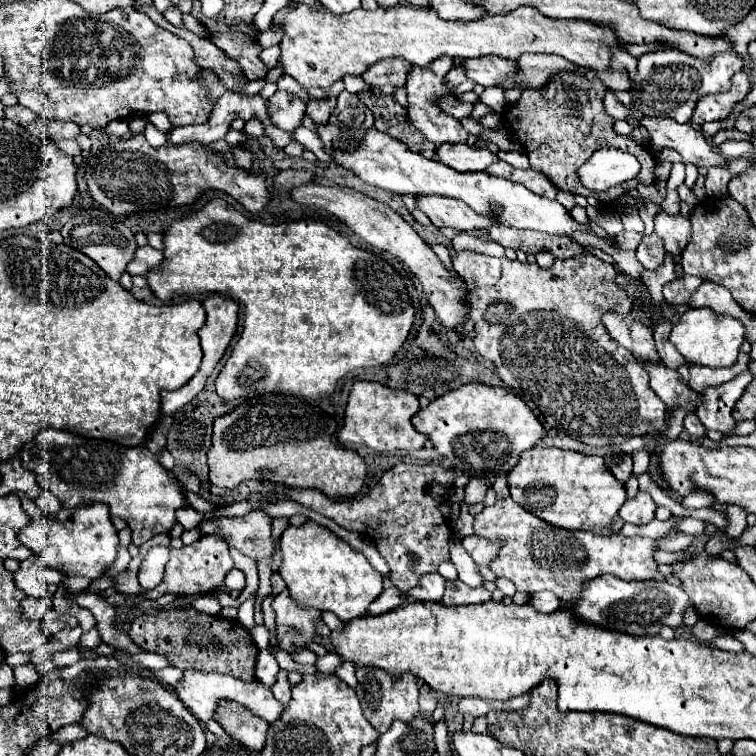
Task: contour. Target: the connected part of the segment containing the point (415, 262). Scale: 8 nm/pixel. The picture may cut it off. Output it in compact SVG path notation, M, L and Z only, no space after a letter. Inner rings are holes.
M308 183L308 185L300 185L292 197L300 205L314 205L314 207L320 207L320 209L336 215L342 223L346 223L358 237L368 241L372 247L382 249L382 251L390 253L392 257L396 257L398 261L402 261L404 267L420 281L430 307L436 311L436 317L448 329L462 331L464 319L468 317L468 305L464 301L464 295L468 295L466 285L462 285L450 277L450 273L444 269L444 265L440 263L436 253L430 249L430 245L424 243L420 239L420 235L412 229L412 225L408 225L396 211L392 211L388 205L384 205L368 195L362 195L354 189L340 187L340 185Z

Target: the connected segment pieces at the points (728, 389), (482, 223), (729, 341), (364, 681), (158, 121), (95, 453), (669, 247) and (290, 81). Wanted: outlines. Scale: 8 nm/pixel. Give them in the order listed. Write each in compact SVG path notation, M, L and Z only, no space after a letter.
M750 371L738 375L736 379L720 385L710 387L704 391L704 403L696 409L698 419L706 429L714 429L720 433L734 433L736 419L732 419L732 411L748 383L752 381Z
M418 195L416 207L426 213L426 217L436 227L454 227L458 231L474 231L488 229L498 221L492 217L484 217L474 213L466 203L442 195Z
M688 309L680 323L672 327L670 343L682 353L686 363L690 365L706 365L706 367L732 367L736 363L740 345L744 343L744 327L740 321L730 317L716 317L710 309Z
M356 667L356 679L358 679L358 699L362 703L364 717L376 727L378 733L388 731L394 719L412 721L412 717L418 711L418 687L420 681L414 675L400 675L400 679L392 679L386 671L380 671L378 667Z
M152 113L152 115L148 115L148 121L150 121L158 131L162 131L162 133L170 133L170 131L172 131L172 123L170 123L168 115L164 115L164 113Z
M44 429L32 441L24 443L18 457L24 467L32 469L38 475L40 487L54 493L60 499L64 509L84 507L86 503L96 503L96 501L108 503L112 517L122 517L128 523L128 527L132 529L132 543L138 547L158 533L168 533L176 525L176 511L188 505L184 487L178 483L176 477L172 477L168 469L160 465L156 455L146 445L124 447L114 441L86 439L68 431Z
M660 211L654 221L656 221L656 235L660 235L660 239L664 241L664 249L676 257L690 239L690 221L684 219L682 215L672 217L664 211Z
M283 76L281 77L277 82L278 90L285 90L289 93L294 93L295 95L298 95L301 99L304 99L306 103L310 100L308 97L307 91L302 88L293 78L290 76Z

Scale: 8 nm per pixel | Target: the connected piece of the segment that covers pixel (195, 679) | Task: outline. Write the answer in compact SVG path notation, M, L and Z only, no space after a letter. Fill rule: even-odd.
M190 669L184 671L184 681L180 685L174 687L178 697L182 699L182 703L194 713L194 717L198 717L200 721L208 721L212 719L212 713L216 709L216 703L222 701L222 699L230 699L230 701L236 701L240 703L242 707L250 709L254 715L258 715L260 719L272 723L280 717L282 713L282 703L272 695L272 691L258 679L254 679L254 683L248 683L248 681L242 681L242 679L236 679L236 677L230 677L230 675L218 675L218 673L204 673Z

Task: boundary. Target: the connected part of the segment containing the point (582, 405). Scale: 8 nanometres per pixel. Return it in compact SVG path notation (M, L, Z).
M470 251L456 253L456 273L470 287L470 317L474 319L474 345L478 353L494 363L494 369L504 385L508 385L524 401L532 401L548 427L586 445L588 453L604 455L616 445L604 449L602 441L614 443L620 437L630 439L650 431L666 429L666 405L650 389L648 373L636 359L618 343L614 343L602 323L602 315L614 311L628 315L632 299L616 283L616 271L610 263L594 255L578 255L568 261L554 261L550 269L540 269L536 263L496 259Z

